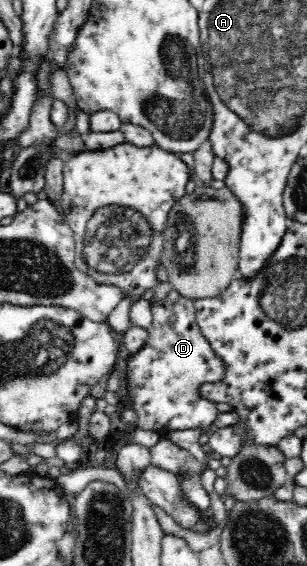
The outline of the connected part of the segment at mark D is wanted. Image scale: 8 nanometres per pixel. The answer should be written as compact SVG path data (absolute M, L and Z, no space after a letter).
M172 289L159 304L151 304L154 321L148 331L148 342L127 360L128 399L125 404L135 410L137 426L154 430L160 437L170 430L206 428L219 414L216 402L202 397L200 386L224 376L224 363L214 354L196 323L193 300Z

